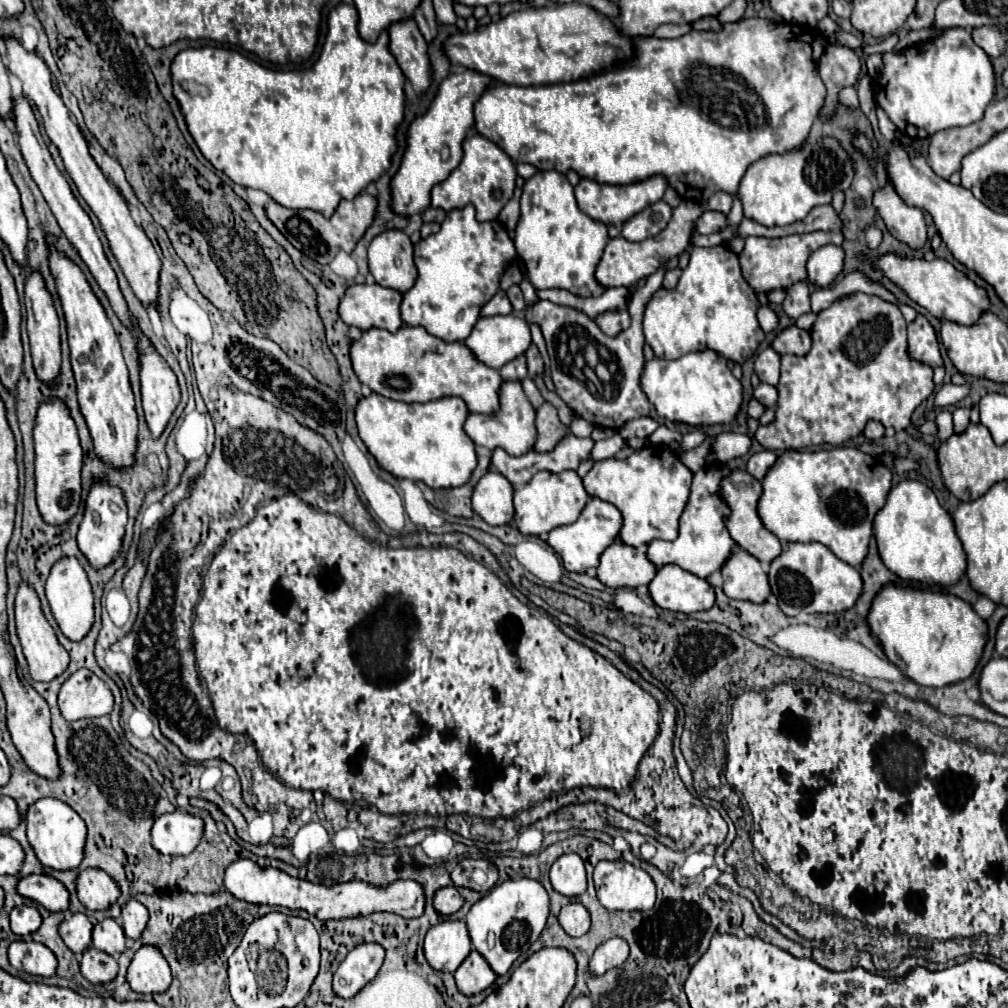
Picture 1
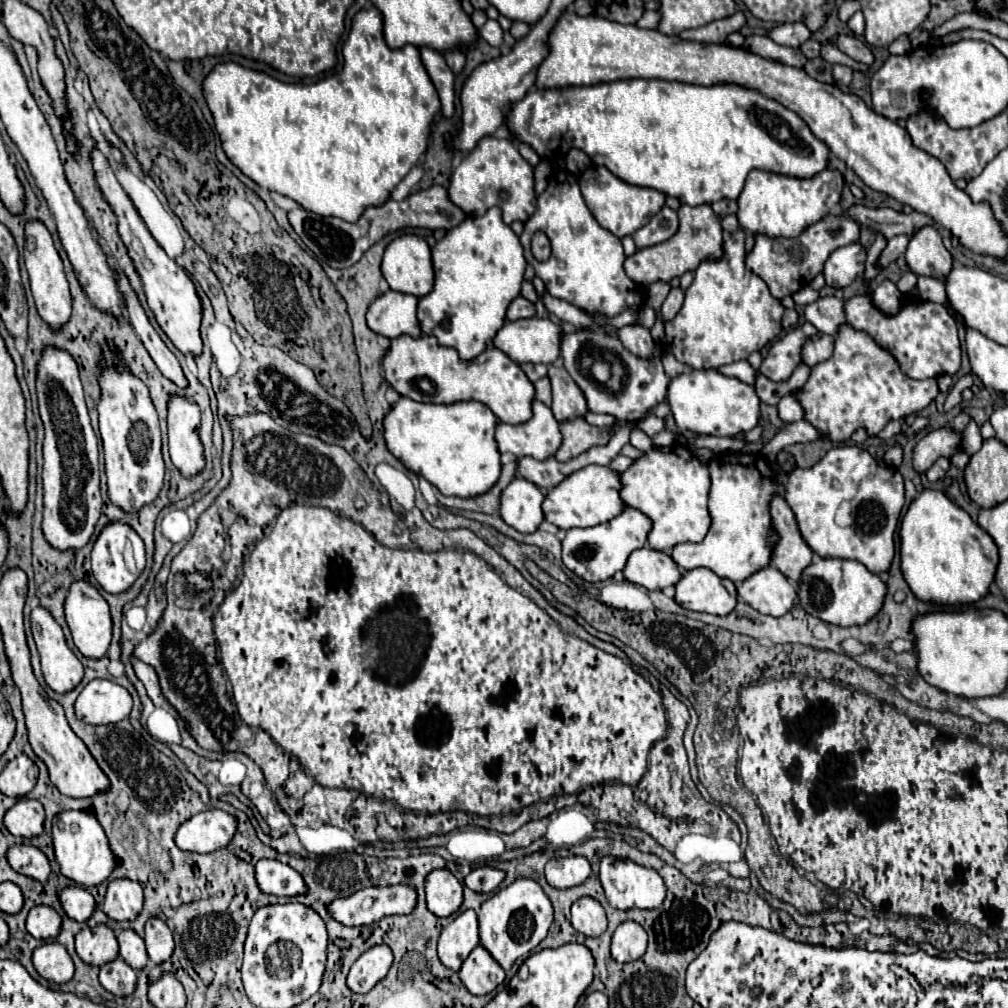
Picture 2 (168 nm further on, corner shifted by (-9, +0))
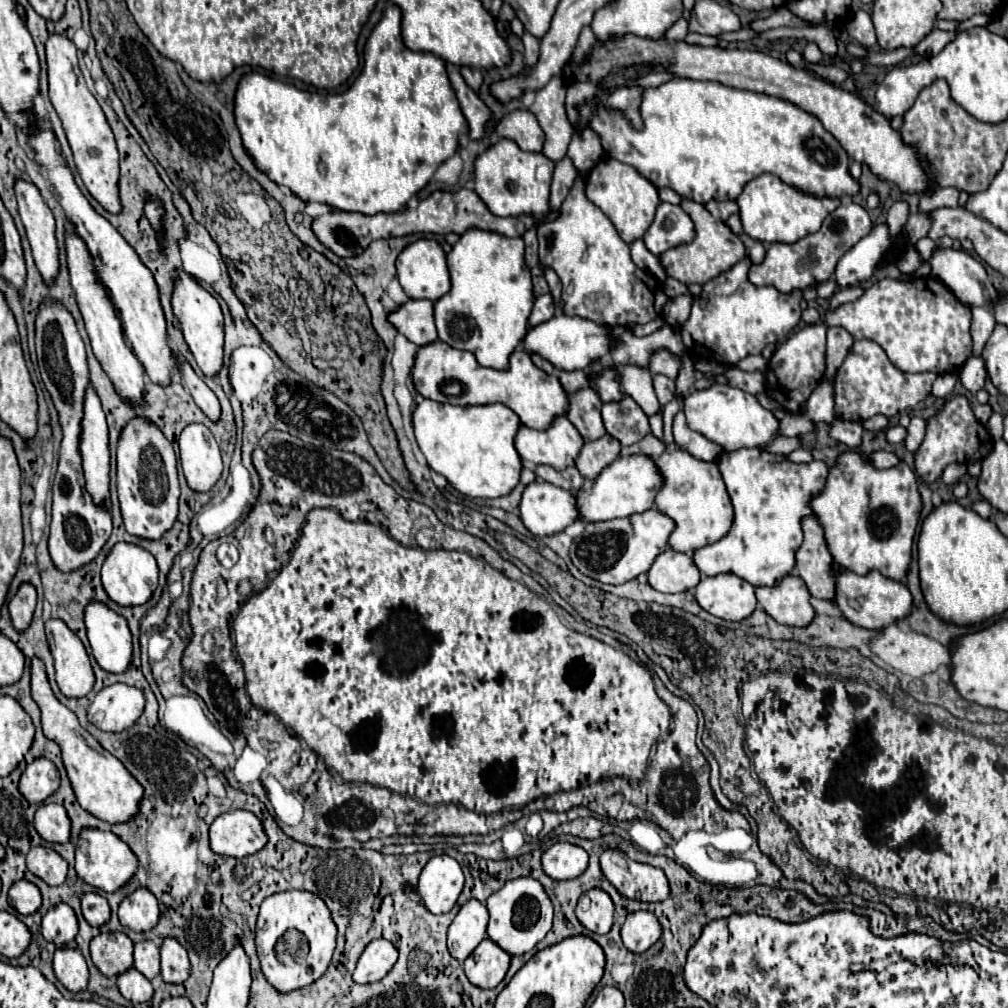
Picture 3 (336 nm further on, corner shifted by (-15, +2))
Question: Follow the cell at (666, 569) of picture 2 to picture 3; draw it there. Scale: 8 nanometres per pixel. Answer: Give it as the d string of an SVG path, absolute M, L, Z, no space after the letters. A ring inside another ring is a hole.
M665 550L655 556L647 580L657 592L685 592L699 584L699 570L691 556L675 550Z

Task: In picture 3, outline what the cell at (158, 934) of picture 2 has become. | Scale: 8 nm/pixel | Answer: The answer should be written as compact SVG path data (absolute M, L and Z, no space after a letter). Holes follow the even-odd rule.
M163 938L161 944L161 978L169 984L181 984L189 976L187 950L175 938Z

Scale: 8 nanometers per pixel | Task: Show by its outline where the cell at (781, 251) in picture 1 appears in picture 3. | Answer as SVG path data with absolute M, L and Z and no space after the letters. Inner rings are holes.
M843 202L835 212L831 212L821 230L815 234L807 234L795 244L769 244L765 260L761 264L753 264L749 270L749 280L755 286L775 286L779 292L791 292L795 288L803 290L809 286L817 286L829 280L835 272L837 260L863 236L871 232L871 220L863 206L855 202Z

